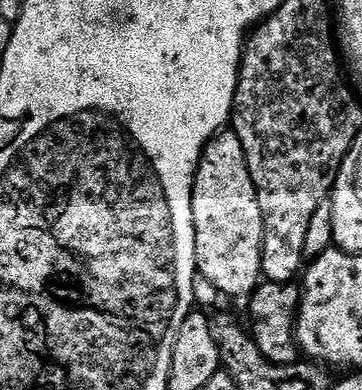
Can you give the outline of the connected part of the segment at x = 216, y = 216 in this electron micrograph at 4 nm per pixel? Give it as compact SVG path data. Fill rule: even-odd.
M232 130L218 132L201 154L197 177L193 180L193 217L200 279L210 280L229 296L249 298L263 280L263 213L248 173L243 146Z

